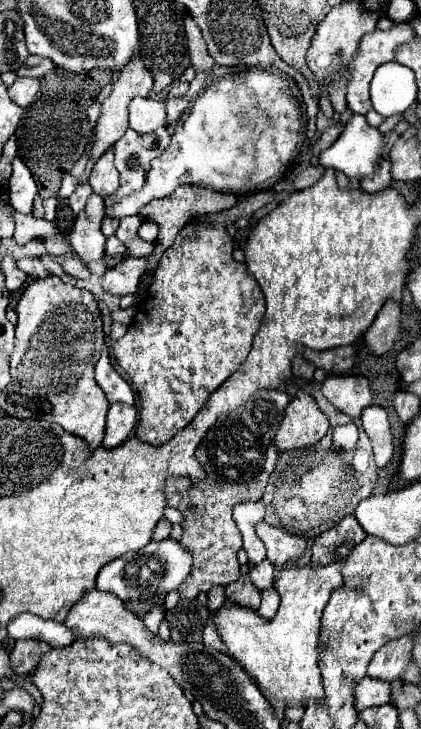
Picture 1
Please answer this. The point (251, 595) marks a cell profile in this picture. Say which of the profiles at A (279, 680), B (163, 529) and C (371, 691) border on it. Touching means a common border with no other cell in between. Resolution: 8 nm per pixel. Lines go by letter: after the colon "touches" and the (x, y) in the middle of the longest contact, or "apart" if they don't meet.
A: touches (240, 605)
B: apart
C: apart

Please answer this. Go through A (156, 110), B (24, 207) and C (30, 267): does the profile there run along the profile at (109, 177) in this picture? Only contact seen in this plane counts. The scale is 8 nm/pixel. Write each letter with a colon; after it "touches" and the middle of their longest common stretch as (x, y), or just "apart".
A: apart
B: apart
C: apart

